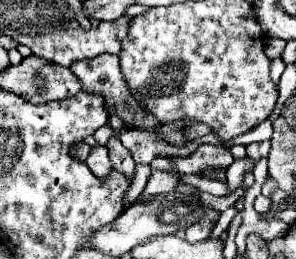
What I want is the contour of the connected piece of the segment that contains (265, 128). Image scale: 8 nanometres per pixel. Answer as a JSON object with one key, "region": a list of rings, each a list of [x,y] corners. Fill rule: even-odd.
{"region":[[[267,119],[249,132],[226,141],[226,148],[230,149],[234,145],[248,145],[253,142],[269,140],[271,139],[272,133],[272,121]]]}

